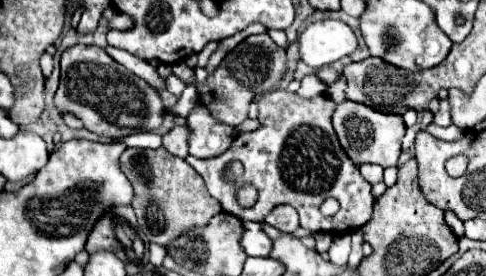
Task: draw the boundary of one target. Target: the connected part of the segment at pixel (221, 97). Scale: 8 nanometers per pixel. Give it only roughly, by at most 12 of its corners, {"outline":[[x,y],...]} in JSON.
{"outline":[[267,34],[233,48],[205,86],[185,62],[213,118],[239,126],[255,96],[285,76],[287,54]]}

